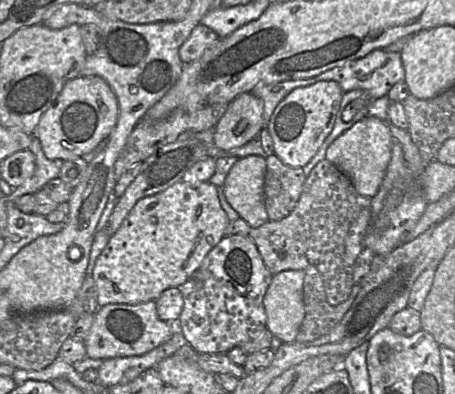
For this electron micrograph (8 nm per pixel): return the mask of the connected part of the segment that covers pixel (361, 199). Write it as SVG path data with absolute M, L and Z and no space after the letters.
M323 159L306 177L298 203L291 213L281 220L268 220L260 227L251 227L248 236L256 244L272 275L315 266L322 276L326 299L335 306L350 295L354 264L363 250L363 240L371 222L371 198L359 194L347 175Z

